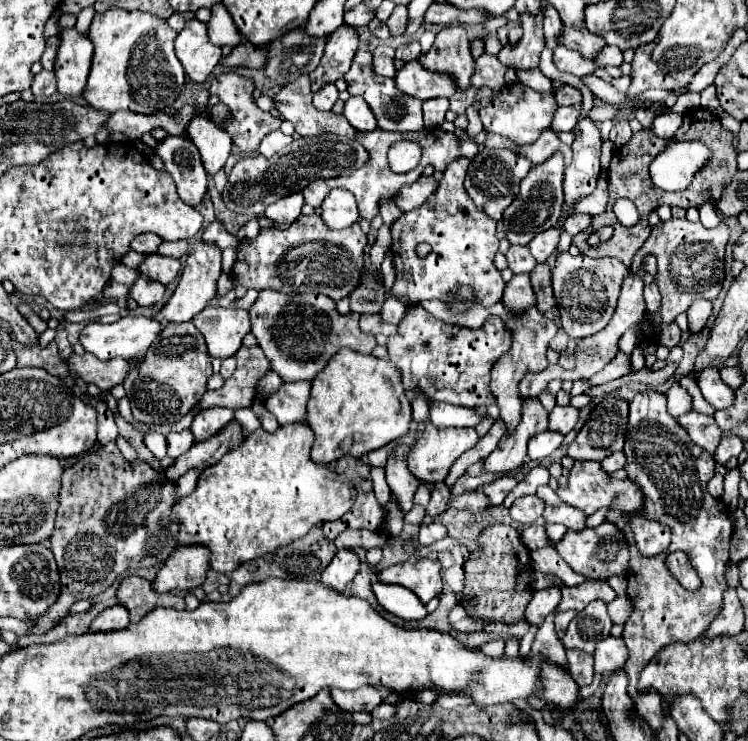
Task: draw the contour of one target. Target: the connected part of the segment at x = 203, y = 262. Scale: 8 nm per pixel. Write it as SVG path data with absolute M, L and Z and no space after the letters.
M198 241L184 261L184 271L182 271L182 277L180 277L180 283L178 283L174 295L158 311L156 321L168 321L168 323L176 323L176 325L184 323L184 321L192 321L194 315L198 315L216 295L216 281L222 273L220 257L222 257L222 251L216 245L206 245L204 241Z

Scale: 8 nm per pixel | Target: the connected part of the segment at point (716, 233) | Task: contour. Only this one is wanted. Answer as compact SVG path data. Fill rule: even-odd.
M670 219L662 221L652 227L652 235L648 237L646 245L634 257L632 271L638 269L644 255L654 255L658 259L658 275L656 283L662 293L662 311L660 317L652 317L650 327L656 327L660 321L674 321L676 315L686 313L692 301L696 299L710 299L714 301L724 283L724 251L730 239L730 227L720 223L714 229L706 229L700 223L690 223L688 219ZM702 289L702 291L694 291Z

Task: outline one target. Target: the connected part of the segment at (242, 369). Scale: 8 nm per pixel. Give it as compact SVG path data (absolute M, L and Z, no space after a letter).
M240 347L236 353L238 367L230 379L226 379L224 387L218 391L206 391L202 399L196 403L200 411L210 407L228 407L228 409L240 409L240 407L252 407L254 403L254 387L258 385L258 379L270 369L266 357L262 353L256 355L254 347Z

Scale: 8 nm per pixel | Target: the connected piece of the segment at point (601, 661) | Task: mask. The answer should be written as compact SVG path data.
M606 637L604 641L598 641L594 651L594 669L596 673L612 673L620 669L626 663L628 649L622 641L622 637Z

